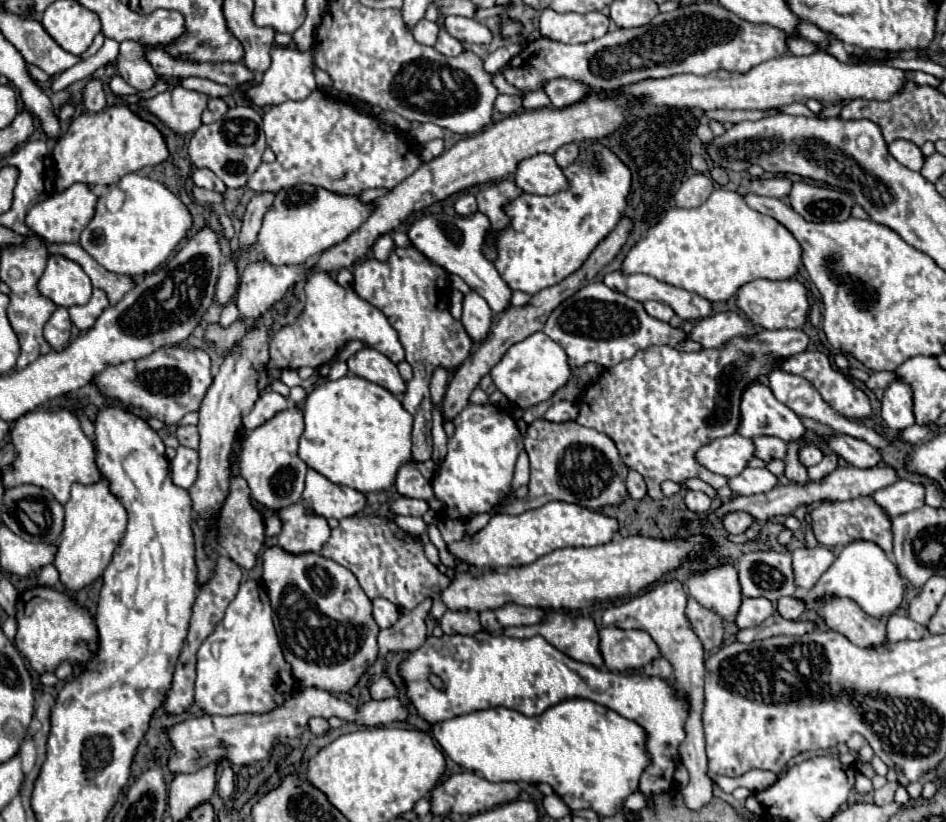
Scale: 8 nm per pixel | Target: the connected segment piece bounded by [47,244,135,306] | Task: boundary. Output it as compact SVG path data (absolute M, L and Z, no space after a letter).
M47 244L51 254L63 254L75 262L79 262L79 266L85 270L85 274L91 278L95 288L101 288L107 292L111 306L115 306L133 286L133 278L125 276L125 274L113 274L109 270L105 270L103 266L99 266L79 244Z

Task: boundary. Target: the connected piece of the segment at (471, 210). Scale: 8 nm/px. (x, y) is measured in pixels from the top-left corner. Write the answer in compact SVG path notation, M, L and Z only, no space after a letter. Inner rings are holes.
M461 194L455 202L455 212L459 216L473 216L477 212L477 202L473 194Z

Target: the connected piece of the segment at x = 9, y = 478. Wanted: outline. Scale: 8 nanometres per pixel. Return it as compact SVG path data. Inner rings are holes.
M69 410L31 412L19 418L11 430L11 440L17 448L13 472L3 474L5 488L19 484L35 484L47 488L61 504L67 502L73 482L93 484L99 480L95 464L95 448L83 434L79 418Z

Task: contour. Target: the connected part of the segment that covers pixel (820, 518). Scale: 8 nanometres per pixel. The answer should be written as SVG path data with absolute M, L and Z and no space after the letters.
M871 496L845 500L845 502L823 502L821 506L817 506L811 512L811 518L813 518L811 526L813 526L815 538L827 548L841 548L855 540L869 540L887 554L891 554L891 550L893 550L891 520L889 520L887 512Z

